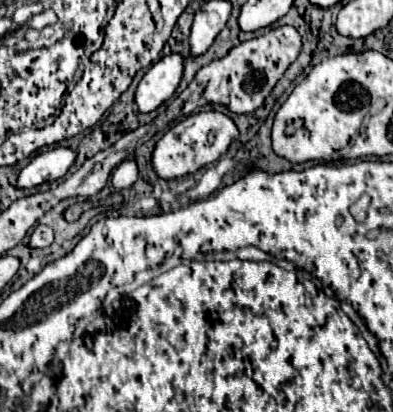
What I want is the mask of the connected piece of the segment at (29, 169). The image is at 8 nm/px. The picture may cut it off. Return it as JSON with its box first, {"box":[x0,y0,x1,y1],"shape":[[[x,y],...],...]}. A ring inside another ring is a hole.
{"box":[19,148,77,188],"shape":[[[53,148],[37,154],[19,174],[19,188],[33,188],[43,182],[55,182],[67,174],[67,170],[75,164],[77,152],[73,148]]]}

